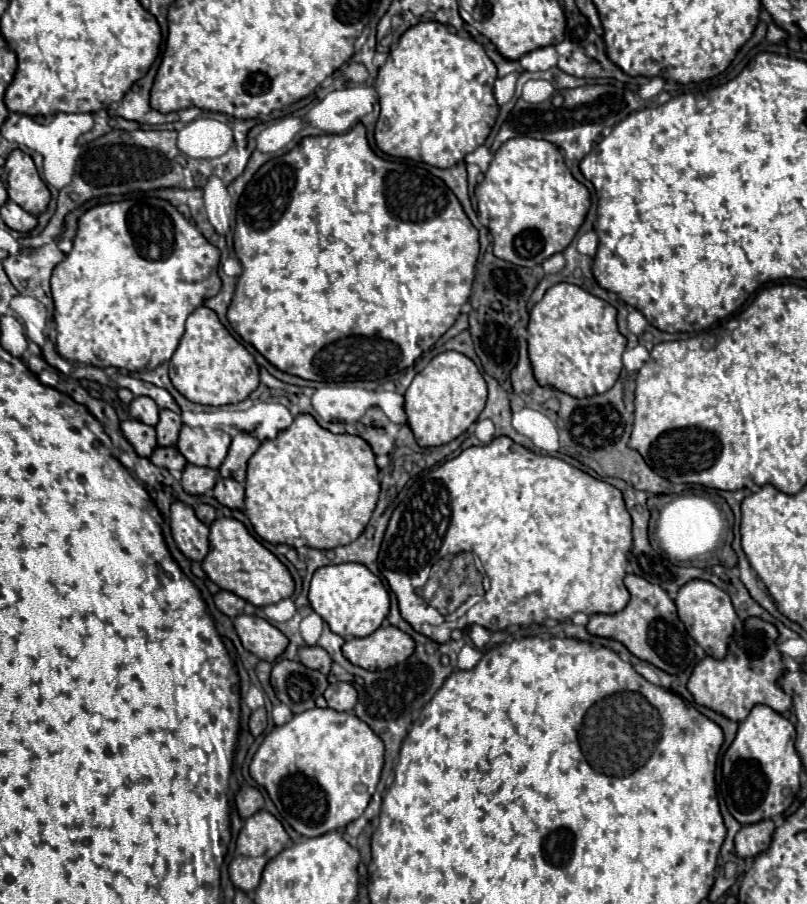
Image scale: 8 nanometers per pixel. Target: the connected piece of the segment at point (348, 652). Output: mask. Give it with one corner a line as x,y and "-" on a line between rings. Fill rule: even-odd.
387,625
367,637
351,637
343,645
343,655
367,671
389,669
403,663
415,649
415,641
401,629

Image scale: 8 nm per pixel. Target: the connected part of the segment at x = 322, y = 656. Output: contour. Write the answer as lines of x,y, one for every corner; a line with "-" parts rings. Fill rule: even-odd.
303,645
303,647
299,647
299,661
303,663
303,665
307,665
309,669
317,669
317,671
321,671
321,673
329,673
331,671
331,657
329,657
329,653
325,651
325,649
321,649
321,647
309,647
309,645

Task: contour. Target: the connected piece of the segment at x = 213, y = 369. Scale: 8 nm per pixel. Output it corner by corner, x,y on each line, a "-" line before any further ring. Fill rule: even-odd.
201,305
187,317
185,333
177,345
177,351
169,359
169,377
175,389
189,401
221,407
239,403
257,389
259,367
253,355
225,329
217,313

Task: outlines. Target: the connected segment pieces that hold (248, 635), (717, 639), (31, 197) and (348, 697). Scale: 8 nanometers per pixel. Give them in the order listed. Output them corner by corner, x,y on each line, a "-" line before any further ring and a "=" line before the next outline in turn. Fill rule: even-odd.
237,615
233,627
243,647
263,661
275,661
287,647
287,637
259,615
=
693,579
679,589
679,593
675,597
675,605
677,605
679,619
683,621
687,633
691,633
691,637
705,649
707,655
711,655
715,659
723,659
727,655
727,645
731,641
733,623
737,619
729,595
709,581
=
21,149
11,151
3,169
7,173
7,193
11,201
33,215
39,215
47,209
51,193
41,181
35,163
27,153
23,153
=
345,681
331,683
323,695
327,699
327,705
337,711
351,711
357,701
357,691

